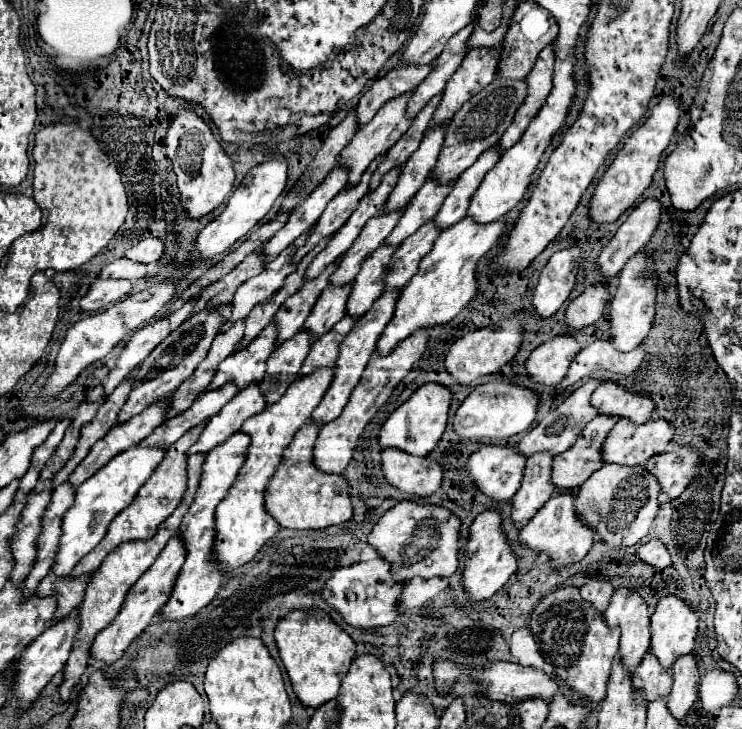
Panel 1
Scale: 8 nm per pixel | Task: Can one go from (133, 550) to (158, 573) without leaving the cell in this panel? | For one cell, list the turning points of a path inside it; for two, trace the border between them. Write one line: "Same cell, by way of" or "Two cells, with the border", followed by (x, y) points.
Two cells, with the border (120, 612), (132, 585), (150, 569), (152, 563), (156, 561), (162, 549), (166, 546), (166, 543), (174, 535), (178, 535)

